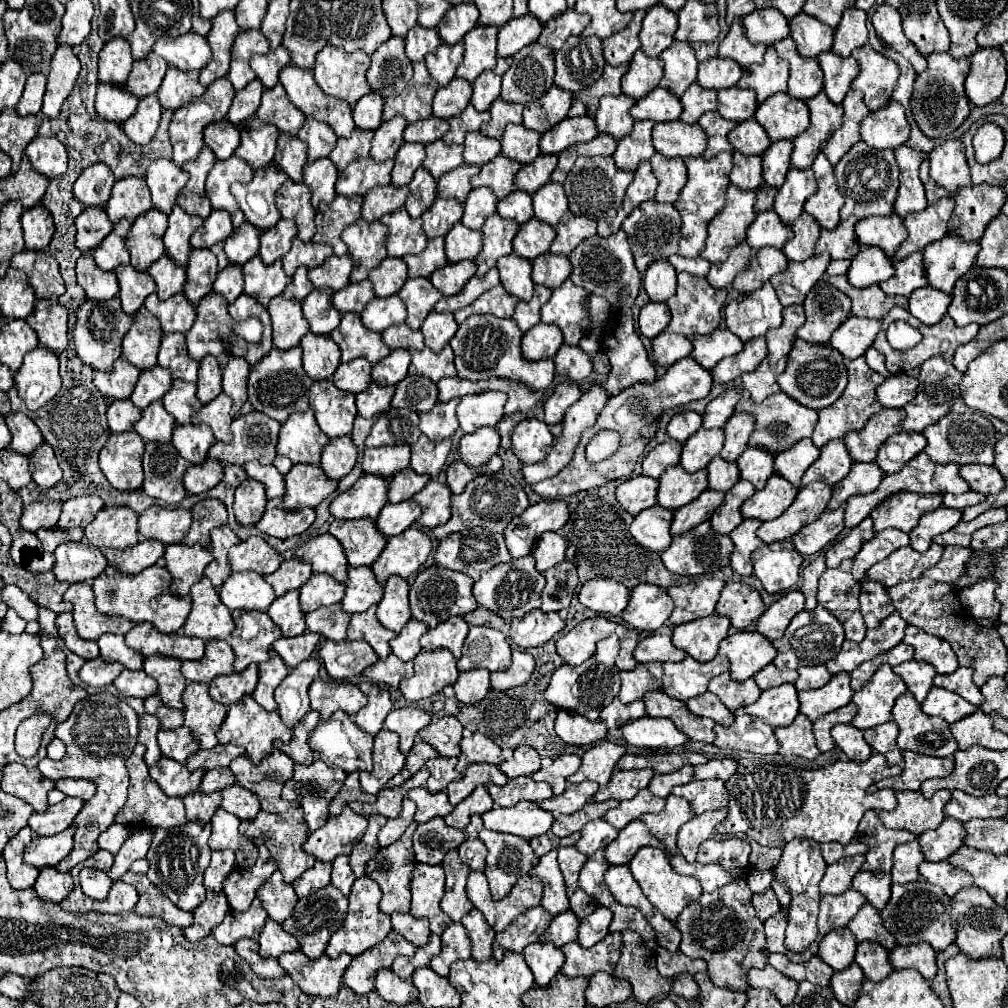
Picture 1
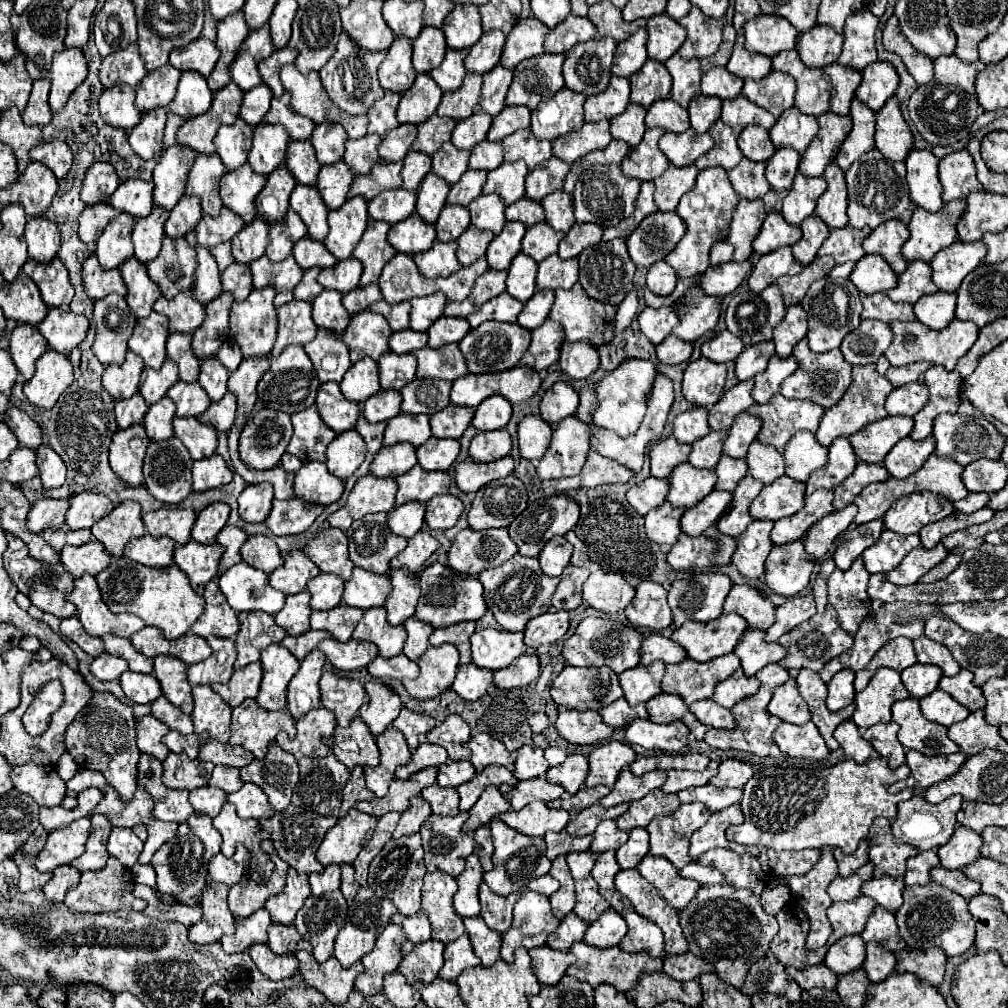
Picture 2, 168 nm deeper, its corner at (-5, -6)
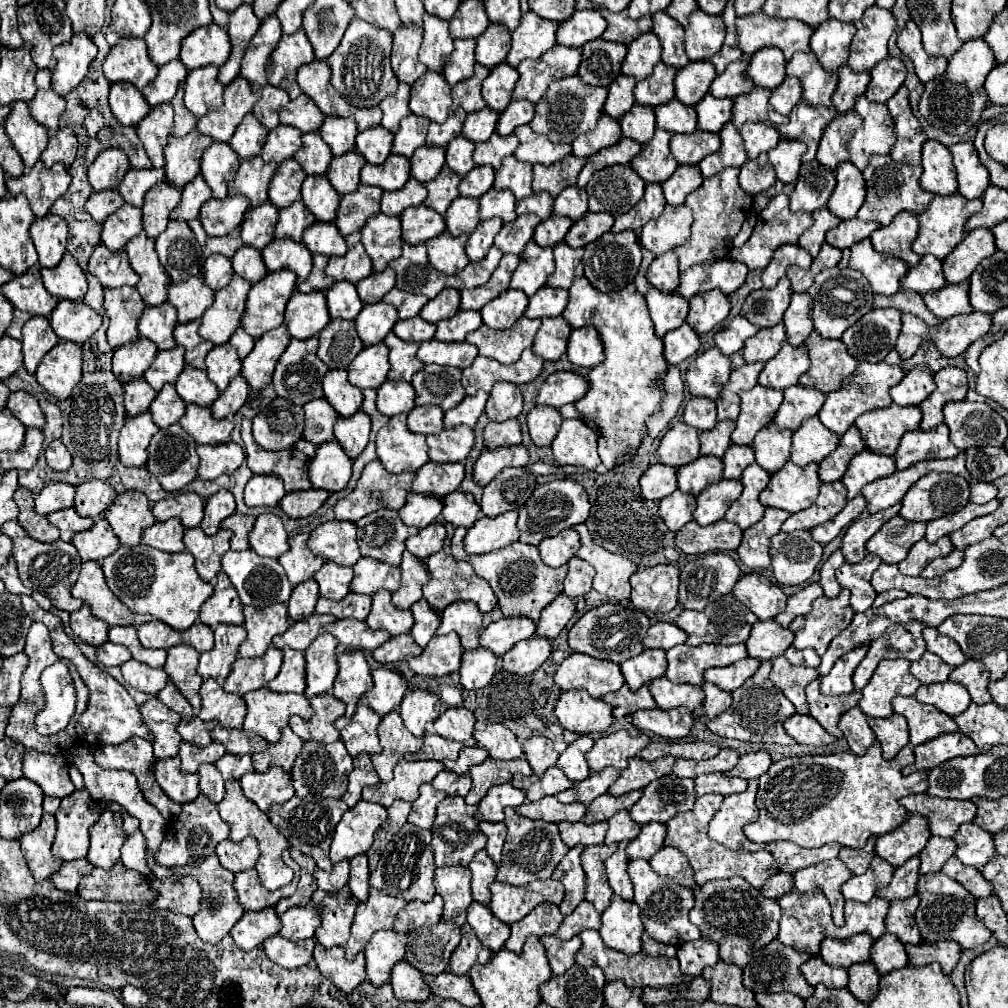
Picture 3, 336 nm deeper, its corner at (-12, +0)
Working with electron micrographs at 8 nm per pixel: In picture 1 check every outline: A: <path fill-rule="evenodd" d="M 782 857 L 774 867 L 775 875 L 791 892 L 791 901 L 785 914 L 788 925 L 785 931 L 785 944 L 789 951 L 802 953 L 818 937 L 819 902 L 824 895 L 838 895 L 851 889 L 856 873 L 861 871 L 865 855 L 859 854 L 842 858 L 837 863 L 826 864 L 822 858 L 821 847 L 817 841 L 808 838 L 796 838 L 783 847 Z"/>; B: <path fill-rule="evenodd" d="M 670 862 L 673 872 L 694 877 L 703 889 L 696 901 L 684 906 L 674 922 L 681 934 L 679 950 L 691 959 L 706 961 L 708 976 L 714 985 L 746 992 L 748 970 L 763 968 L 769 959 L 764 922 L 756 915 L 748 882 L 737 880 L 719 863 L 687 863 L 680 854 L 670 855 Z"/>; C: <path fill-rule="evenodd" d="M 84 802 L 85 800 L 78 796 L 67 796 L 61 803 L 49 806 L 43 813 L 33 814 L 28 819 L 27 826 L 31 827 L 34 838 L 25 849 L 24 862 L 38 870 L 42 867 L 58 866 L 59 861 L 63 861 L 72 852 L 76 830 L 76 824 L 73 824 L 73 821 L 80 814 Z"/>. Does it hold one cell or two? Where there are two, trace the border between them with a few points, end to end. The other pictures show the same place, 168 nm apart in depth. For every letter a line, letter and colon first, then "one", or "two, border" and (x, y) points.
A: two, border (827, 864), (818, 883), (819, 891), (822, 895)
B: two, border (736, 879), (710, 892), (703, 892)
C: two, border (73, 824), (54, 834), (34, 836)

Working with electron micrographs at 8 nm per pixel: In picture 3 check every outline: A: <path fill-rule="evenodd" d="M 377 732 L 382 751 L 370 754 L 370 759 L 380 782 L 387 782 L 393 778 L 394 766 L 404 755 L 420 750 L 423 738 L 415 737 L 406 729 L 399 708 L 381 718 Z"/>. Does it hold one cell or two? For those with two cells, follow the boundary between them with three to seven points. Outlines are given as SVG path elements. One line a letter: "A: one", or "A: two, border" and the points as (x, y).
A: one

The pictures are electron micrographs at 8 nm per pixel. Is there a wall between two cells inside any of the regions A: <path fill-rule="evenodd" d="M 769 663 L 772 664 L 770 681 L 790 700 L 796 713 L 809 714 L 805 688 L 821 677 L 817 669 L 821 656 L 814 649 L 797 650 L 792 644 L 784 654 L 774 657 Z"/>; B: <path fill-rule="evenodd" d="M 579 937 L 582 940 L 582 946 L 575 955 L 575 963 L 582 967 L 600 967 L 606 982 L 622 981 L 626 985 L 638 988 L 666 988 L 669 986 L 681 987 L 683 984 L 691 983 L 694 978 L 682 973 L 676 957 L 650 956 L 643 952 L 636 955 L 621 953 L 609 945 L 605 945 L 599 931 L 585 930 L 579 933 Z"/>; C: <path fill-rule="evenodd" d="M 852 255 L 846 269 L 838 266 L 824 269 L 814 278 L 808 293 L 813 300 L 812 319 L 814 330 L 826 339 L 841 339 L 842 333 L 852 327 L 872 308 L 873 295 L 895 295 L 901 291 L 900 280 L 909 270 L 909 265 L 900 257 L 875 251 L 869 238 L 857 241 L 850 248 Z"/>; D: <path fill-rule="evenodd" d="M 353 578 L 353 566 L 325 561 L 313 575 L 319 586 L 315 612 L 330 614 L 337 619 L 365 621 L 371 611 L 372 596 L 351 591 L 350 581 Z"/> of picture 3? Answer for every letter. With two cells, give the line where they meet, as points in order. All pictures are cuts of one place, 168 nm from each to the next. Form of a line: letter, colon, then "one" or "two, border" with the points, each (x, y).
A: two, border (782, 654), (795, 665), (816, 668)
B: one
C: two, border (848, 267), (856, 268), (861, 273), (874, 294)
D: two, border (350, 591), (338, 600), (319, 596)

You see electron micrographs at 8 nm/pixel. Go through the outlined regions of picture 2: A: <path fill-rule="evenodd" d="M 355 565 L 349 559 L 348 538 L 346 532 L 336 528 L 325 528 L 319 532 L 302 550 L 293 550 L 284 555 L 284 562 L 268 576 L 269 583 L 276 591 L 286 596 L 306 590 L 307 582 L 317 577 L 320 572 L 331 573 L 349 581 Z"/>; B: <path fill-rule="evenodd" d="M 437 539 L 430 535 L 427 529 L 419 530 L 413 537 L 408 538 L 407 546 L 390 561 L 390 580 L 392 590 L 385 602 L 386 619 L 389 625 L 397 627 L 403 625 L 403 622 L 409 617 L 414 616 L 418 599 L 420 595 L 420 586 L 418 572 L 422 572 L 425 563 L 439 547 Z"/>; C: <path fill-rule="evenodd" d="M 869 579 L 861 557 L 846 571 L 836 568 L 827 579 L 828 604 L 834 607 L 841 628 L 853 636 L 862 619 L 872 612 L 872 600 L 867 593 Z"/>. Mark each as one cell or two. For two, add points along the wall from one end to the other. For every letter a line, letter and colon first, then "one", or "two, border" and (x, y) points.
A: two, border (302, 549), (302, 552), (320, 571)
B: two, border (390, 571), (404, 566), (416, 574)
C: one

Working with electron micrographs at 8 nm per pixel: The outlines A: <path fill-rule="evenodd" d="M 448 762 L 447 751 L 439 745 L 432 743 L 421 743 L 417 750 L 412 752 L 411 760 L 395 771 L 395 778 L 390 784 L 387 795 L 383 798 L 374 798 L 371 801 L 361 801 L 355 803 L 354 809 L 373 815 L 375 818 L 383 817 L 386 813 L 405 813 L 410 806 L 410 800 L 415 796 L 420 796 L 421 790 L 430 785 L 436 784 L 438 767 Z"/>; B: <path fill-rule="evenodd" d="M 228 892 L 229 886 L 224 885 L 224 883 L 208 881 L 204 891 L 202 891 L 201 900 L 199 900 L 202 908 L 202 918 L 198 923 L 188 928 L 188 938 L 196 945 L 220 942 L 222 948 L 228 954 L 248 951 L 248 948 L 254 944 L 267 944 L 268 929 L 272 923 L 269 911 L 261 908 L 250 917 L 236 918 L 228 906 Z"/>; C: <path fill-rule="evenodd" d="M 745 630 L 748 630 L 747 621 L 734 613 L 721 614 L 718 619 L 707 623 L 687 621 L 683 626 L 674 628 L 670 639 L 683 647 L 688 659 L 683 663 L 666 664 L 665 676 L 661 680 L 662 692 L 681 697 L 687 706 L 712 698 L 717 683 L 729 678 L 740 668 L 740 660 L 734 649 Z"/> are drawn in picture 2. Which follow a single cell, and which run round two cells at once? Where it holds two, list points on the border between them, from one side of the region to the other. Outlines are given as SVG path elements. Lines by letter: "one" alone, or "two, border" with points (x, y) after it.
A: two, border (437, 768), (434, 765), (428, 766), (415, 772), (405, 780), (396, 779)
B: two, border (236, 918), (234, 920), (234, 931), (230, 935), (225, 935), (220, 941)
C: two, border (733, 652), (716, 656), (704, 662), (699, 662), (692, 658), (688, 659)

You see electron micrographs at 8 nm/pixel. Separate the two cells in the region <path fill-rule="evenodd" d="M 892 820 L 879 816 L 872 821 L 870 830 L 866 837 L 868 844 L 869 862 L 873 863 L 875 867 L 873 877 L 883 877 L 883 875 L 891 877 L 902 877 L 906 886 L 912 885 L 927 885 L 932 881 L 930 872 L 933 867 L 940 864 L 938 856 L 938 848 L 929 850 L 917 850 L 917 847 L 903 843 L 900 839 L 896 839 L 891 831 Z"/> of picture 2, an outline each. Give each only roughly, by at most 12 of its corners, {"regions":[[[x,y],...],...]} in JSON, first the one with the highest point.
{"regions":[[[879,816],[866,837],[873,877],[902,877],[917,847]],[[938,848],[919,850],[906,862],[906,886],[927,885],[940,864]]]}

